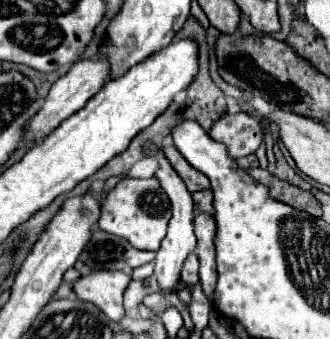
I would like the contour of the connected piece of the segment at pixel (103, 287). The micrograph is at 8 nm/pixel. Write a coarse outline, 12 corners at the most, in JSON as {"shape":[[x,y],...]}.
{"shape":[[92,270],[72,284],[78,300],[106,318],[124,318],[122,292],[130,276]]}

